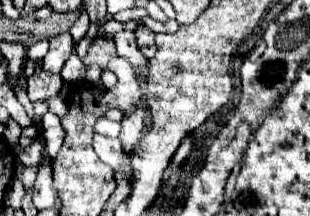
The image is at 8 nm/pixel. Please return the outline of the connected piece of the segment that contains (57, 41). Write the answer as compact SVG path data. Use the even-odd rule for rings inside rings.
M62 33L62 35L52 37L50 39L50 49L48 49L46 57L44 57L44 71L60 73L66 59L70 57L70 45L72 45L70 33Z

